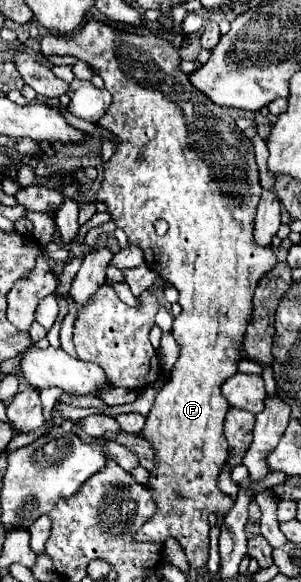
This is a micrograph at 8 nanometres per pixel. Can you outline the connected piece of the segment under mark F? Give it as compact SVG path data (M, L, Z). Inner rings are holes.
M89 20L79 36L63 40L63 36L41 38L43 56L77 56L87 62L113 94L113 102L99 120L115 136L121 138L117 152L109 158L103 170L103 182L97 190L97 200L107 204L117 228L121 228L129 244L145 252L147 266L179 290L181 314L173 320L173 336L181 346L181 356L171 370L169 382L157 392L155 404L147 414L147 422L139 432L153 448L155 468L149 472L149 494L155 500L155 514L137 530L135 541L163 544L165 538L175 538L187 554L189 566L205 566L209 556L209 514L229 514L233 498L219 490L217 476L227 462L229 450L223 434L229 402L221 394L221 384L239 372L241 346L247 326L253 316L253 292L259 280L277 264L273 246L259 246L253 238L255 212L261 198L259 168L255 162L253 142L237 128L235 118L211 104L207 96L191 86L187 74L179 70L177 50L149 34L129 34L107 24ZM163 218L169 224L165 236L157 236L153 222Z

